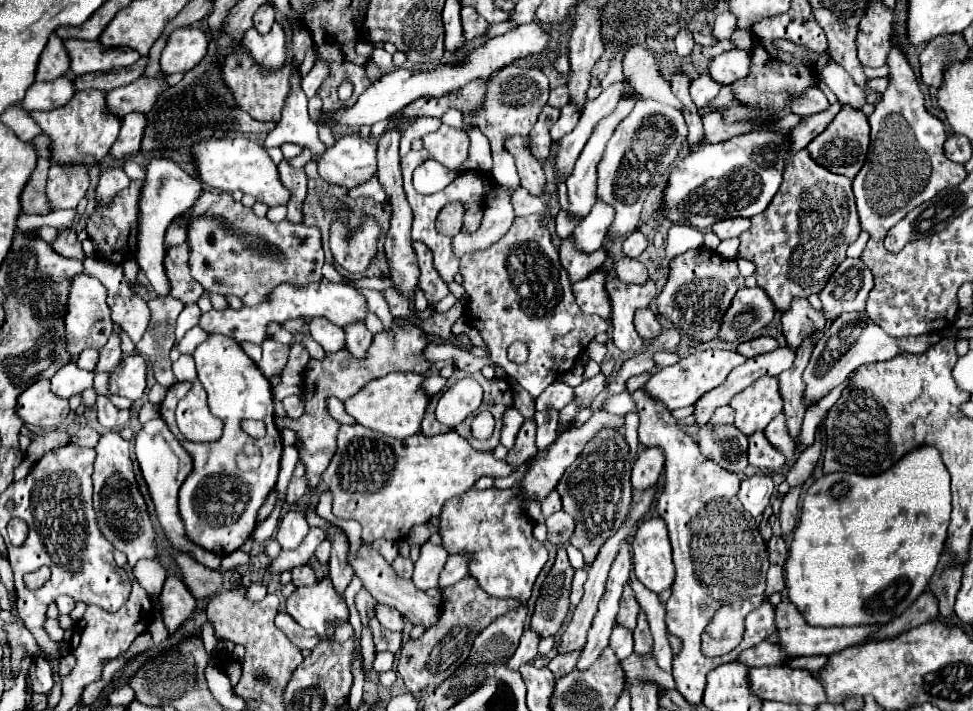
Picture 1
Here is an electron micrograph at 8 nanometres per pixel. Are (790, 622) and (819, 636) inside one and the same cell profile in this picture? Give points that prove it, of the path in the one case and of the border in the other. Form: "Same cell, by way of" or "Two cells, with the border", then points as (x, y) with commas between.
Same cell, by way of (805, 628)

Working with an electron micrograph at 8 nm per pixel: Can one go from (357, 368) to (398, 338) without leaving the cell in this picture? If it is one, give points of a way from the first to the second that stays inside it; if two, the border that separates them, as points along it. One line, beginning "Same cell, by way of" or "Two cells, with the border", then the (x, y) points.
Same cell, by way of (394, 353)

